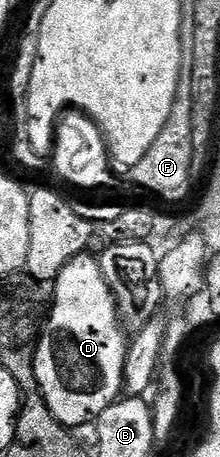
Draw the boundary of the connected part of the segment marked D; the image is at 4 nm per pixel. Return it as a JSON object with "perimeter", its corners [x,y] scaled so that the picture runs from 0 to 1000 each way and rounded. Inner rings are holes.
{"perimeter":[[[373,556],[323,565],[259,611],[232,621],[232,663],[200,702],[159,775],[159,827],[186,869],[214,880],[232,906],[318,941],[364,928],[418,930],[468,897],[555,864],[568,836],[568,766],[577,729],[532,694],[532,663],[468,608],[455,567],[436,558]]]}

